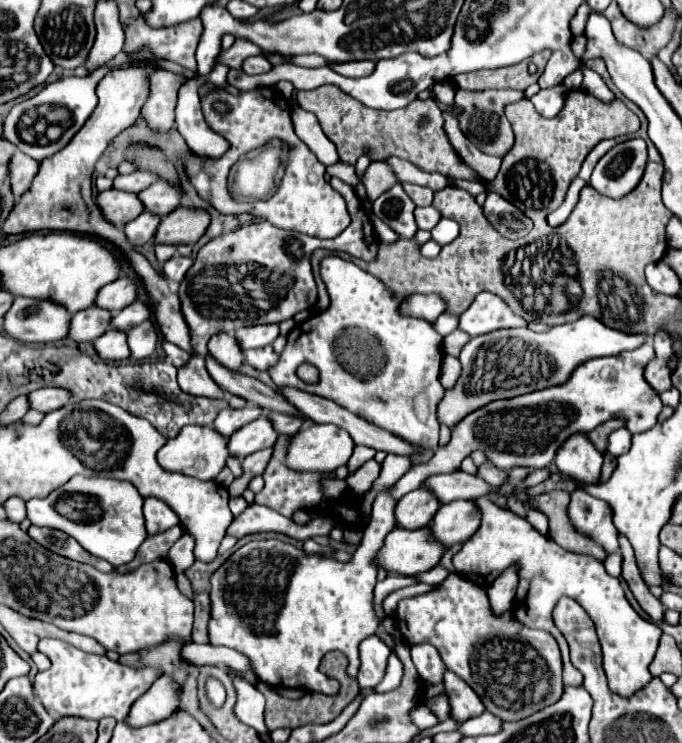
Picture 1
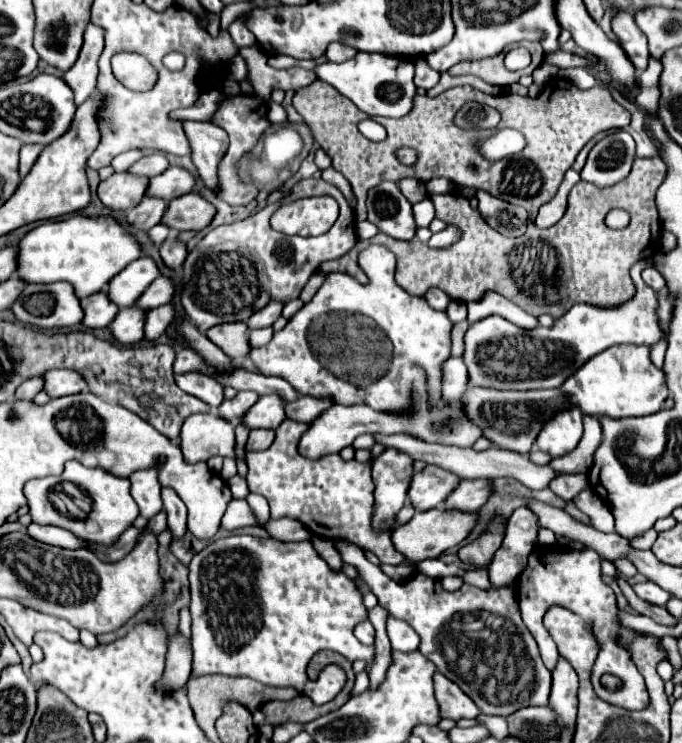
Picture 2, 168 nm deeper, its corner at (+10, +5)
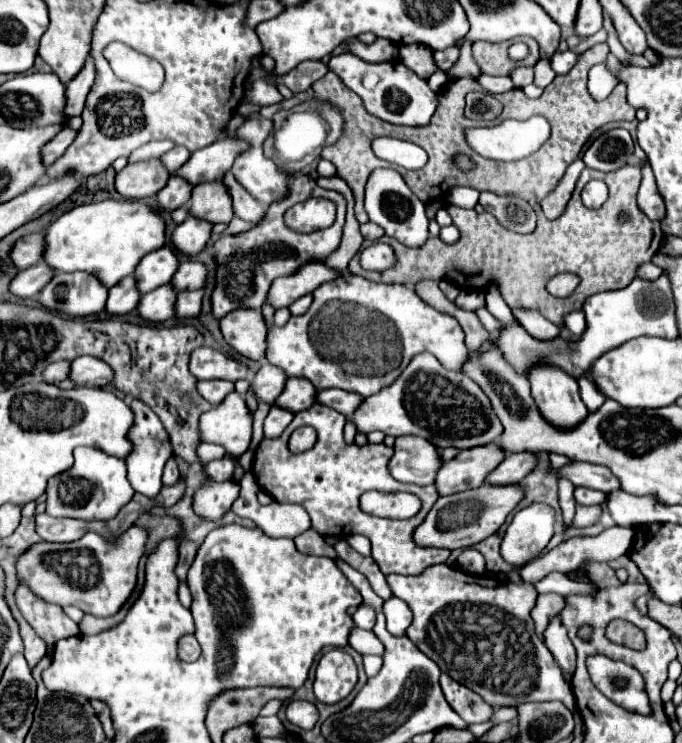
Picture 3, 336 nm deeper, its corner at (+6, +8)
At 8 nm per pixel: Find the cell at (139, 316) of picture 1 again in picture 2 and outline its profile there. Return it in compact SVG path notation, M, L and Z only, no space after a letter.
M158 277L148 289L146 293L136 301L138 307L144 307L146 311L154 309L154 307L160 307L160 305L166 305L172 301L174 297L174 281L170 277Z

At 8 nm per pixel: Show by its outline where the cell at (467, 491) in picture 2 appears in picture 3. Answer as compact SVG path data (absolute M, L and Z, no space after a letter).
M518 452L504 458L496 472L488 474L488 484L518 484L536 466L536 456L532 452Z

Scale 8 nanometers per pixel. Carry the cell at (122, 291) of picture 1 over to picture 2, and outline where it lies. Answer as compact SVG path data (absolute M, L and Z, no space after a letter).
M142 255L140 259L132 261L120 275L116 275L108 283L108 293L112 295L112 301L124 309L128 305L134 305L138 297L148 289L148 285L160 275L160 269L156 261L148 255Z

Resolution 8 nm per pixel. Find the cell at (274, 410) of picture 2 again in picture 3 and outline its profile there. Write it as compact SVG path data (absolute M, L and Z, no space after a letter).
M288 378L284 392L272 402L272 406L280 406L296 414L310 408L314 404L314 396L316 396L316 390L312 388L312 384L308 384L308 380Z

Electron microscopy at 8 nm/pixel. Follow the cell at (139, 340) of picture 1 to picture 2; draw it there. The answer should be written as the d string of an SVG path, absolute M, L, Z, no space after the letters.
M172 303L168 305L160 305L156 309L148 311L148 319L146 319L146 339L158 339L172 323L176 321L176 307Z

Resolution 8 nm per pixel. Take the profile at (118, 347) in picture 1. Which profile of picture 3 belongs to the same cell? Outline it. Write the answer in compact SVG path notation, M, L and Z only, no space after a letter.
M166 284L162 288L156 288L144 296L140 296L138 304L138 316L146 322L166 322L174 314L174 300L176 292Z

